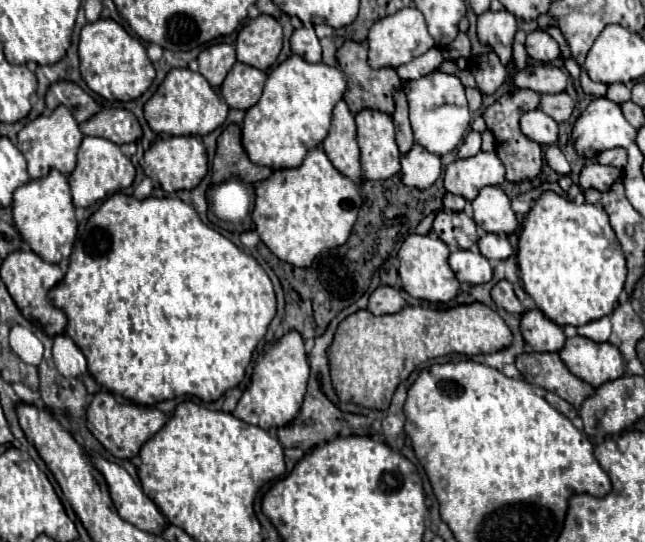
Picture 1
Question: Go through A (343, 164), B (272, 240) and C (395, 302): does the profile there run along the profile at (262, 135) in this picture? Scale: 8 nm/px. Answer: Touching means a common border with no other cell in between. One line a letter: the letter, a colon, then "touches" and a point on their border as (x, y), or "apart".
A: touches (330, 121)
B: touches (300, 163)
C: apart

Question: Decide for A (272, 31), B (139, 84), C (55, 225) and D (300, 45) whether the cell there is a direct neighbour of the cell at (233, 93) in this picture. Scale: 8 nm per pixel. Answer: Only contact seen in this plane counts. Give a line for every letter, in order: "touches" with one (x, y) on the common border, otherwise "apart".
A: touches (251, 65)
B: apart
C: apart
D: apart

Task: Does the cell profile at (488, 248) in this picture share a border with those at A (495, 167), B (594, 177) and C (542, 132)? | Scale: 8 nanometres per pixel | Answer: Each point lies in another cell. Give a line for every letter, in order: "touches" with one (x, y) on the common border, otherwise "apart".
A: apart
B: apart
C: apart

